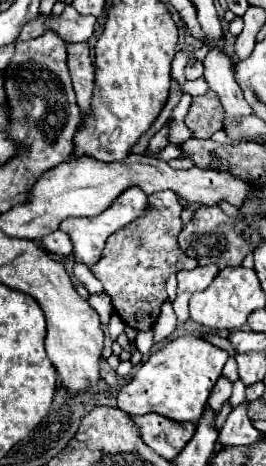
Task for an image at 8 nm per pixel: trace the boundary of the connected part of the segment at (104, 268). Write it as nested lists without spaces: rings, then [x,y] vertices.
[[[159,191],[149,195],[149,209],[145,217],[131,221],[125,229],[119,229],[109,237],[101,259],[91,267],[91,273],[103,283],[105,291],[111,297],[111,303],[117,315],[125,325],[137,331],[149,331],[161,311],[161,305],[167,301],[165,281],[171,273],[197,267],[197,261],[185,257],[177,249],[177,233],[181,231],[181,203],[175,193]]]

